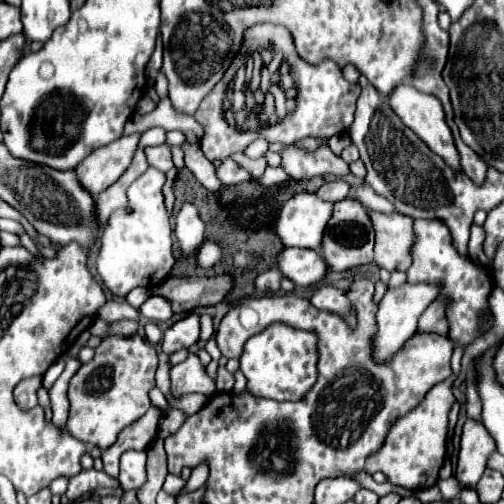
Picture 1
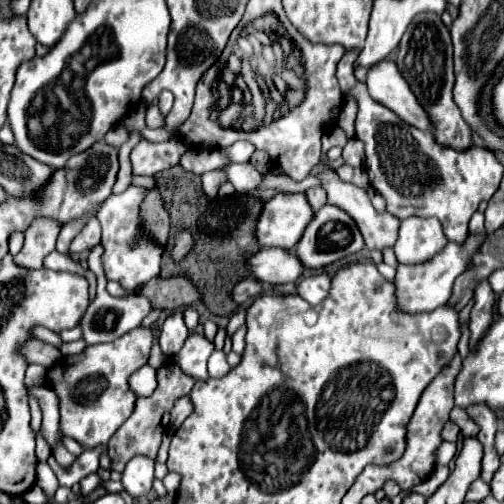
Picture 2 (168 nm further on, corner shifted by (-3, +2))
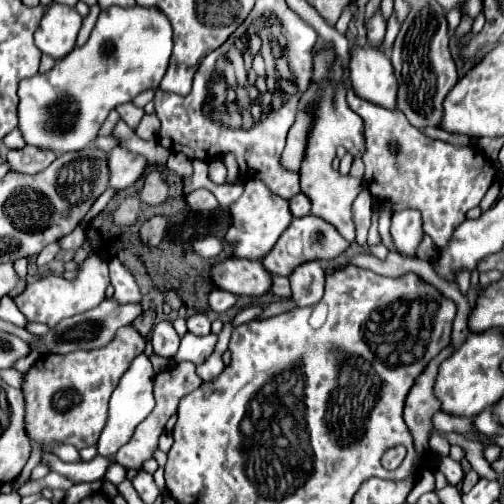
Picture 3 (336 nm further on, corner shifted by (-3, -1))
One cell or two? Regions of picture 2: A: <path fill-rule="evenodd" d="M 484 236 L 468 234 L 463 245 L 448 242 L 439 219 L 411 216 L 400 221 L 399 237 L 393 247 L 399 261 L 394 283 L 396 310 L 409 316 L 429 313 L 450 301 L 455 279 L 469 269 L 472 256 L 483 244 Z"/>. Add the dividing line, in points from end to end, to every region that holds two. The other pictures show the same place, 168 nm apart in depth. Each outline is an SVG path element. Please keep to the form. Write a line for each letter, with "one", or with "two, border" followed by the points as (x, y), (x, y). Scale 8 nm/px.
A: two, border (448, 242), (440, 251), (422, 263), (400, 264)

